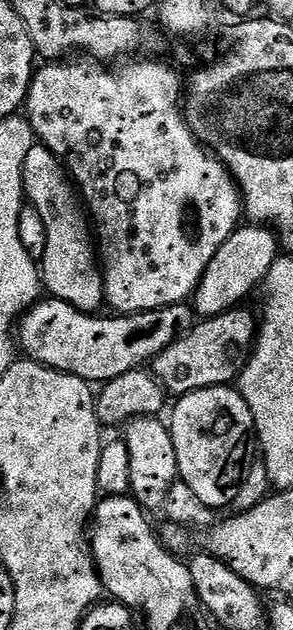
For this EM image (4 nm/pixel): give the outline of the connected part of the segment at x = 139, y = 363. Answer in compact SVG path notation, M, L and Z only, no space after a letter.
M48 297L37 301L19 321L19 350L43 367L82 377L93 385L103 385L122 377L122 373L151 364L181 333L191 332L194 327L194 311L188 305L159 307L140 315L116 313L111 316L113 319L95 319L92 315L95 314L85 313L65 299Z

